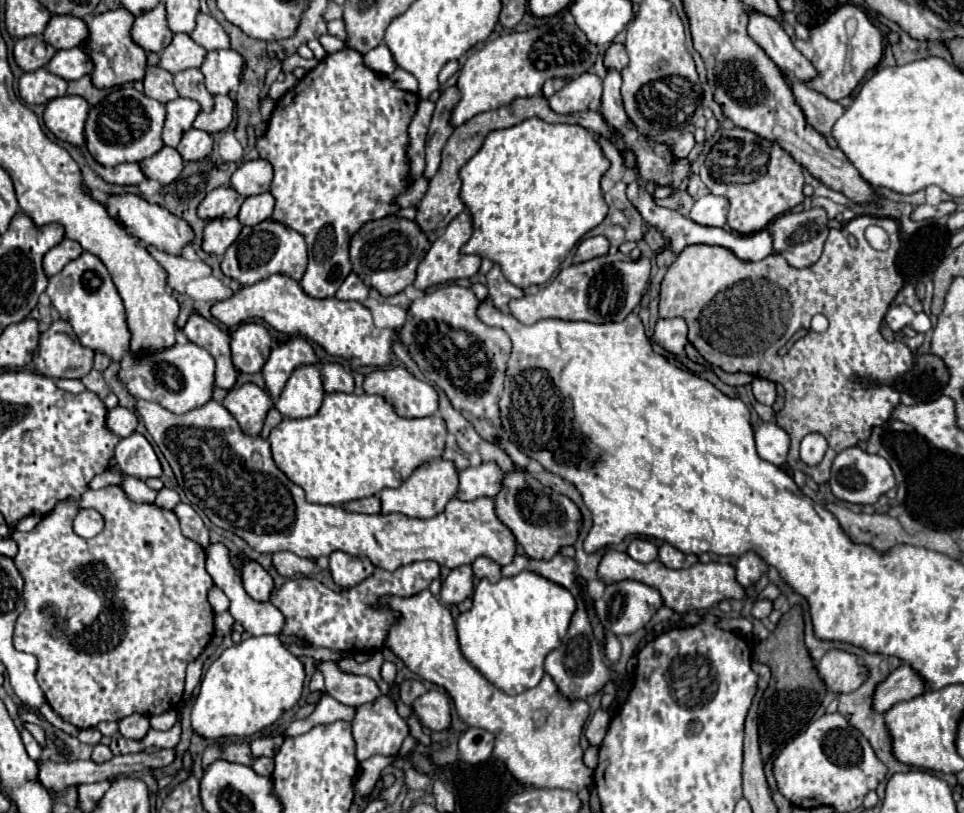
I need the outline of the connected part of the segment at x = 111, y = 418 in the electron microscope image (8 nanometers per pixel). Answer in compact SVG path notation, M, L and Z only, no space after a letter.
M116 406L116 408L108 410L108 414L106 414L106 426L112 430L112 434L116 434L120 438L130 436L136 430L136 424L138 424L136 412L128 410L124 406Z

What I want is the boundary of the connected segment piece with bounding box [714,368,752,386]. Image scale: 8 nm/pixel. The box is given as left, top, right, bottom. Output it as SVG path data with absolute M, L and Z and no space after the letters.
M714 368L714 372L728 386L746 386L746 384L752 382L752 376L750 374L728 374L728 372L720 370L720 368Z

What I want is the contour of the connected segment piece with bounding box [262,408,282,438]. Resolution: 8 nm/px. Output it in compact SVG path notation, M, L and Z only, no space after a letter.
M270 408L268 410L268 414L266 414L266 420L264 420L264 428L262 428L262 436L264 438L268 438L268 434L270 434L270 430L274 428L274 426L278 426L282 422L282 414L276 410L276 408Z

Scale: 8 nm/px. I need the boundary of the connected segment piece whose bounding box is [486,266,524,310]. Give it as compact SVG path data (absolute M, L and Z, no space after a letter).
M494 266L488 274L486 274L486 288L488 288L488 294L490 294L490 300L492 304L498 308L498 310L506 310L508 302L514 300L514 298L522 298L524 292L516 286L512 286L502 270L498 266Z

